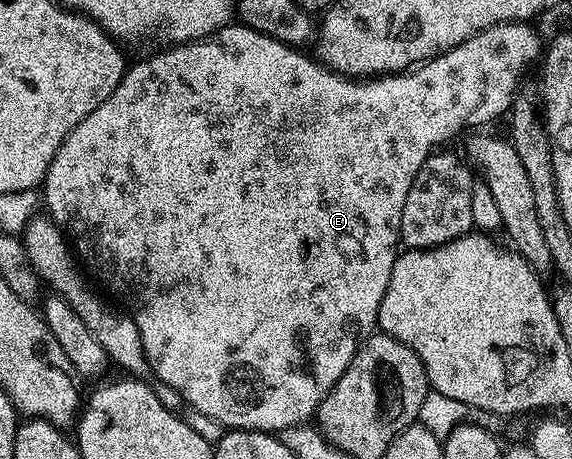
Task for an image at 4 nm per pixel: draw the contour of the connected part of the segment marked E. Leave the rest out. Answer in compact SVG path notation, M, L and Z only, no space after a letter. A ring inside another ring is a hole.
M508 21L504 25L495 25L462 43L458 43L458 47L454 47L445 53L439 53L432 60L415 66L414 71L389 73L371 79L343 77L342 74L334 72L333 69L321 65L309 54L308 58L306 54L302 53L304 51L299 48L279 41L277 38L268 37L266 34L259 33L259 31L241 23L229 23L213 33L211 37L205 37L203 41L173 44L171 47L165 48L168 49L165 53L156 53L153 57L138 62L137 65L129 64L125 68L123 79L118 83L118 87L114 87L112 94L102 103L98 103L98 107L94 107L94 111L90 111L90 115L86 115L86 119L82 119L82 123L78 123L78 127L74 127L74 131L70 131L70 135L66 135L62 147L58 147L58 151L54 155L54 159L50 163L42 182L42 190L44 189L42 201L43 204L44 201L48 204L47 216L51 217L60 226L77 258L82 262L83 268L93 278L96 276L118 300L124 301L125 307L123 306L123 308L126 310L127 316L131 317L132 322L138 327L138 335L142 337L144 354L150 363L155 380L157 382L160 380L162 384L169 385L189 405L189 410L202 416L208 416L217 424L228 429L259 429L261 433L272 433L291 425L302 425L311 422L316 416L316 409L322 403L322 399L326 399L326 395L334 387L334 383L338 383L338 379L342 379L342 371L346 371L346 367L350 367L350 359L354 359L354 355L361 343L364 342L364 338L377 328L378 307L382 303L382 295L386 295L386 287L390 283L390 271L394 267L398 256L402 207L406 207L406 195L410 195L410 183L414 183L414 175L418 175L422 163L426 163L426 159L437 146L447 146L444 144L451 137L458 136L463 131L464 125L488 127L488 124L495 117L501 116L500 118L503 118L511 110L512 101L516 98L518 92L518 86L525 80L524 72L535 61L537 64L542 57L542 41L540 45L540 37L531 29L532 27L531 24L519 21ZM244 303L248 303L248 309L256 309L256 313L264 321L264 329L244 329Z

